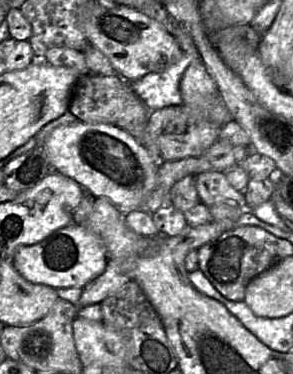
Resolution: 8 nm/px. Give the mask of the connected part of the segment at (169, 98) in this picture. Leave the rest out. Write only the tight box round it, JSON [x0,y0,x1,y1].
[127,40,200,110]

